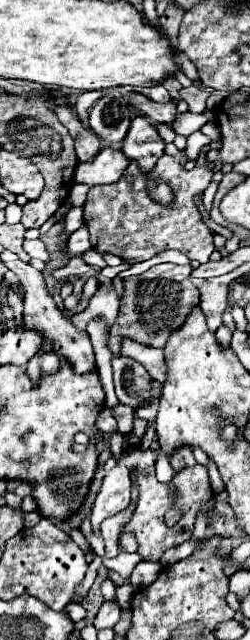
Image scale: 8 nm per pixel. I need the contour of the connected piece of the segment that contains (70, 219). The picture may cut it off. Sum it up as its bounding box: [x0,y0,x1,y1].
[60,208,83,246]

